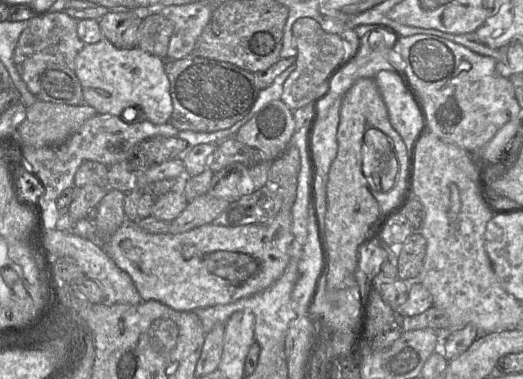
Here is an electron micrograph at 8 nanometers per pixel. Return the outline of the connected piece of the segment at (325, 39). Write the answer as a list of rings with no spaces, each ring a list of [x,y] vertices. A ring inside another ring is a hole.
[[[309,17],[296,20],[292,34],[297,46],[295,69],[283,85],[281,99],[294,111],[312,104],[330,70],[345,56],[345,42],[339,35],[325,32],[316,20]]]

